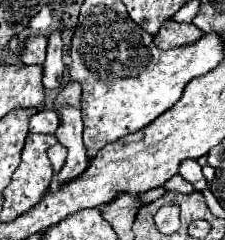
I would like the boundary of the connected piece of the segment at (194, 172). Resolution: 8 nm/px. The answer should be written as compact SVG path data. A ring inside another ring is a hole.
M183 161L181 169L179 169L179 175L183 179L187 179L197 191L203 191L203 189L209 187L205 177L203 177L203 173L201 173L201 165L197 161Z

